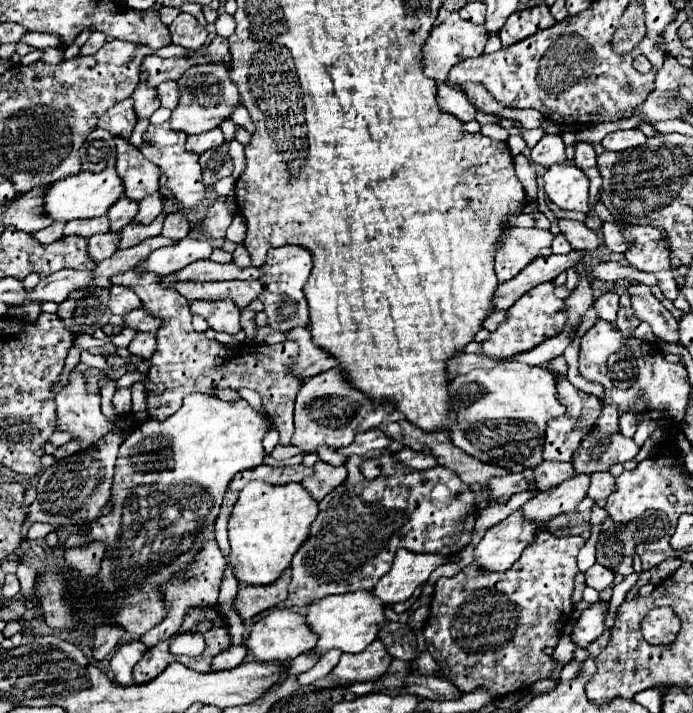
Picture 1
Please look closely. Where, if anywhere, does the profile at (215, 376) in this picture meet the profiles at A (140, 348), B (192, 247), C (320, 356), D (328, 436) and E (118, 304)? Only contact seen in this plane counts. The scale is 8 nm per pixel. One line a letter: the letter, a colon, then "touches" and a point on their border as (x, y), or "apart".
A: touches (156, 346)
B: touches (155, 273)
C: touches (295, 359)
D: touches (293, 419)
E: touches (133, 290)

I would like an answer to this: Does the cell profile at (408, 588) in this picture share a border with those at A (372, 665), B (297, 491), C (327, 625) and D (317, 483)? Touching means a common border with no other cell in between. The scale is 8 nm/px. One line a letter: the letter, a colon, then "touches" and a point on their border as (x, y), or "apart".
A: apart
B: apart
C: touches (380, 598)
D: apart

